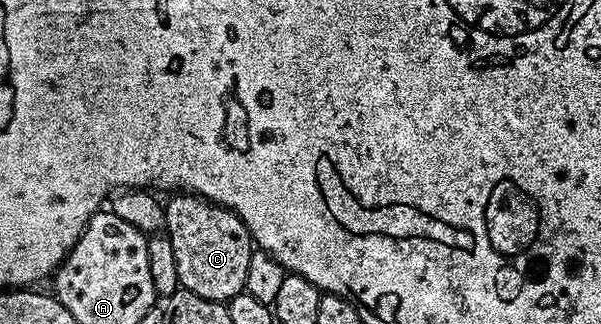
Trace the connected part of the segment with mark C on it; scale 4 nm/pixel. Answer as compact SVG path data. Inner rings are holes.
M173 195L165 205L165 227L171 248L175 250L175 267L179 267L180 288L195 291L203 299L228 303L232 297L246 292L247 269L255 250L247 227L229 209L196 195Z

